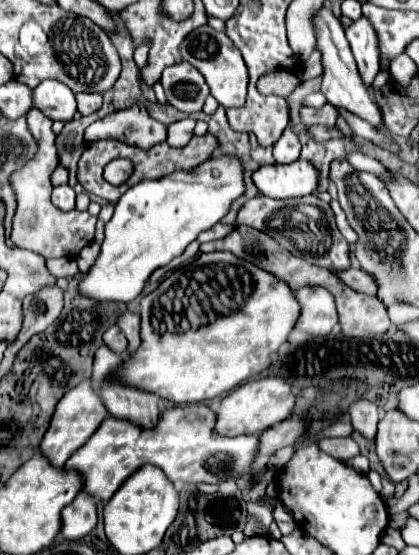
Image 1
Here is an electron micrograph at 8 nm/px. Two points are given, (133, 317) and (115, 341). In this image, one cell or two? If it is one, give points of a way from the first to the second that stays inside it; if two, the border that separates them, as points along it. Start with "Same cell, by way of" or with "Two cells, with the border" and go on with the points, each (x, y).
Two cells, with the border (117, 325), (120, 327), (120, 330), (123, 332), (123, 335), (126, 336), (129, 342), (127, 350), (125, 351), (124, 355)

